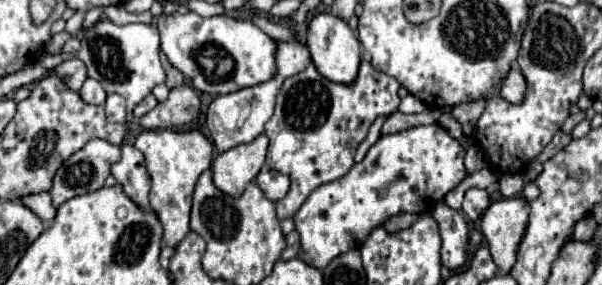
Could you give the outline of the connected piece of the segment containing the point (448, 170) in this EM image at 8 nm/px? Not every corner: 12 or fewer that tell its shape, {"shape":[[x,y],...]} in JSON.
{"shape":[[440,125],[380,135],[294,215],[324,269],[466,177]]}

